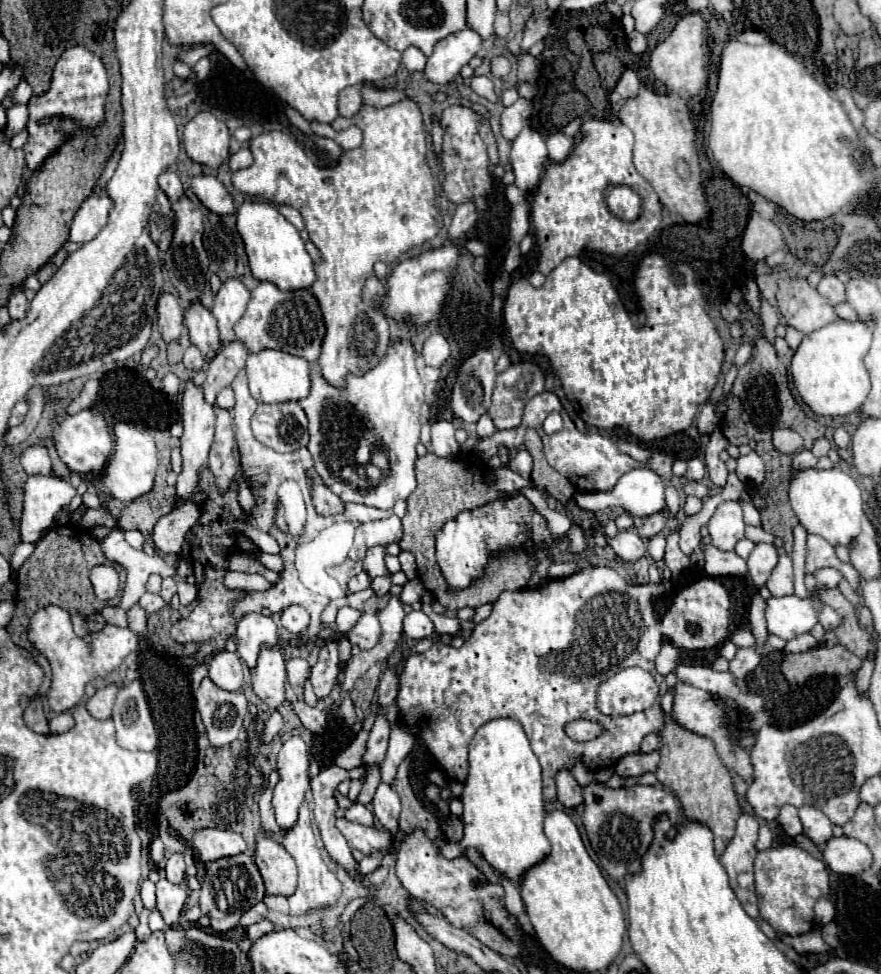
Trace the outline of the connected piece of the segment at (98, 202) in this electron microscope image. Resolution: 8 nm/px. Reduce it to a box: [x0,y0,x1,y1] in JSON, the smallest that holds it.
[71,189,113,244]

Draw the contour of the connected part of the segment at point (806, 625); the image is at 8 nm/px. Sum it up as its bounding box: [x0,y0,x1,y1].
[767,594,821,640]

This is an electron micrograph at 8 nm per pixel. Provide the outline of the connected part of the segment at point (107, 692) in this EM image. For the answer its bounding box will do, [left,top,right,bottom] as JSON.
[87,686,119,718]

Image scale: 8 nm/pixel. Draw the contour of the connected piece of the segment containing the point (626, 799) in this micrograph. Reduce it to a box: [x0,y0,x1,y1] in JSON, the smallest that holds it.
[583,782,679,882]

